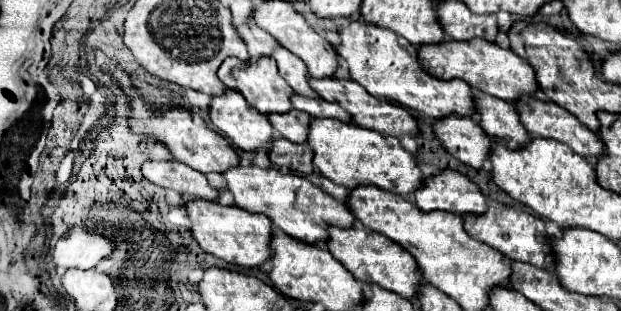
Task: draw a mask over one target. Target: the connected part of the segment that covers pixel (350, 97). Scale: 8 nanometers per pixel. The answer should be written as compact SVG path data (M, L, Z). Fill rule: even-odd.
M310 77L310 87L326 101L330 103L338 103L344 111L350 113L350 117L354 119L356 125L364 127L364 129L372 129L378 131L382 137L400 137L402 133L416 137L418 135L418 125L416 119L400 105L388 103L388 101L380 101L376 97L370 97L370 93L366 93L366 89L362 89L362 85L358 85L356 81L350 79L336 79L336 77L328 77L328 79L314 79Z

